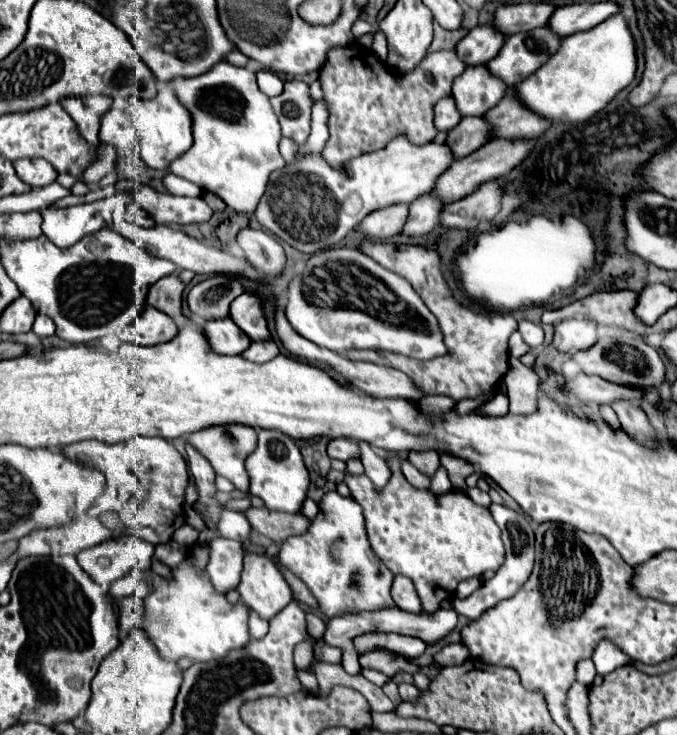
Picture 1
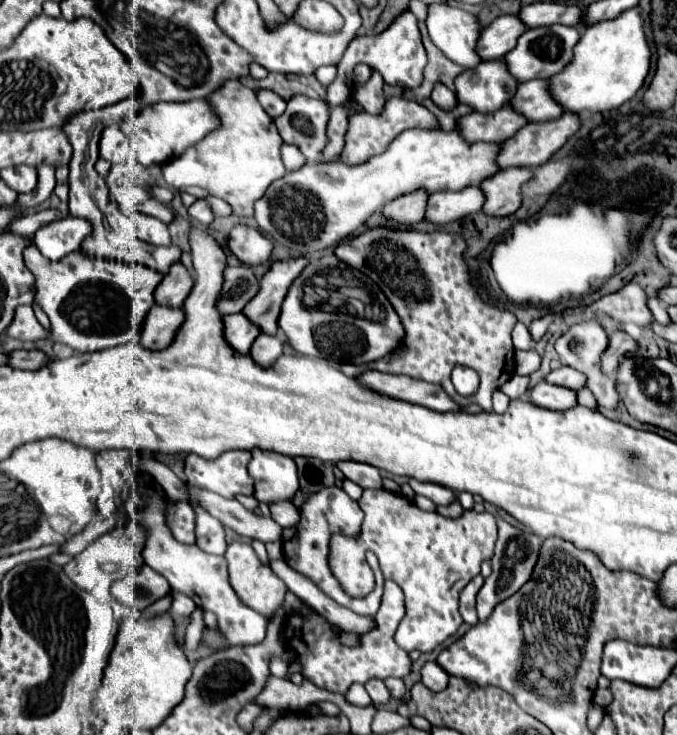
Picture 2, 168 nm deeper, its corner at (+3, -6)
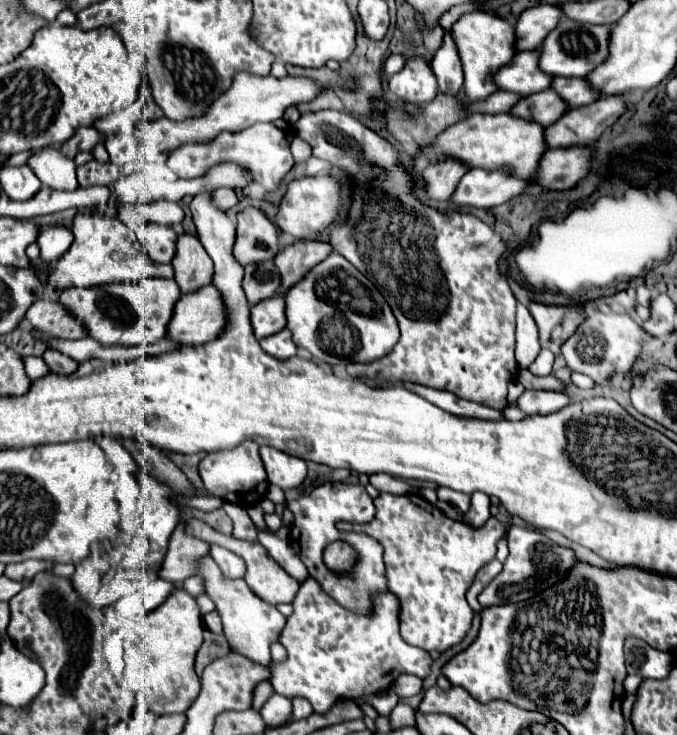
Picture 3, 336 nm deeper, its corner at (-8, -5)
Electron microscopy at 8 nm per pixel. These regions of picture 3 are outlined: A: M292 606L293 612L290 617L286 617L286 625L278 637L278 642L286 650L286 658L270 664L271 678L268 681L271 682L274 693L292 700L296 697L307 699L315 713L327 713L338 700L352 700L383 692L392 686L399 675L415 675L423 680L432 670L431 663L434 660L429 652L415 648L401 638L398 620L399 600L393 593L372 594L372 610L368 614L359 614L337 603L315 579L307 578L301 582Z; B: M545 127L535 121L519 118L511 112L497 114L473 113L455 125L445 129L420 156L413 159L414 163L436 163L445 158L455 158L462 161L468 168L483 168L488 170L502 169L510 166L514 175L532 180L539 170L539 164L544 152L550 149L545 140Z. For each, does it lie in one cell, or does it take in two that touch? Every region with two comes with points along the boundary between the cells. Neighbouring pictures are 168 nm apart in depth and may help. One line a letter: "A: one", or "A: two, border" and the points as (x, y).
A: one
B: one

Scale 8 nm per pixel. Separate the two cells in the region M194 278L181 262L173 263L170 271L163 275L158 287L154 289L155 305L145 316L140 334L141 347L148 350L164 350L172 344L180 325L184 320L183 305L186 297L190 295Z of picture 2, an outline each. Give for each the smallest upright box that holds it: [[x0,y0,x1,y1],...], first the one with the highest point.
[[154,262,194,309],[140,305,184,350]]

